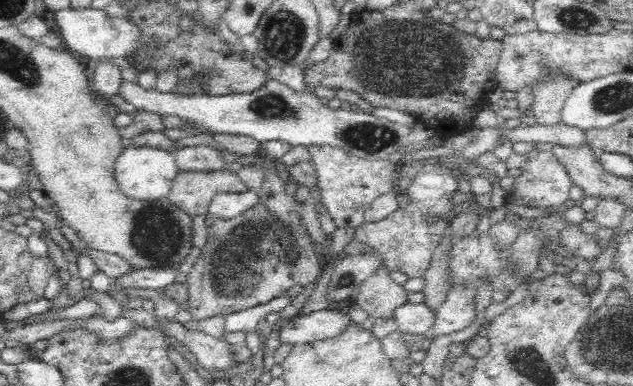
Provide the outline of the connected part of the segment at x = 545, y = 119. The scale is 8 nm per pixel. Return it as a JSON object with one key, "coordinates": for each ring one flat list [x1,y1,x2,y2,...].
{"coordinates":[[556,77,540,85,536,89,531,105,533,124,551,126,561,123,562,104,577,84,579,84,577,81,567,81,563,77]]}

